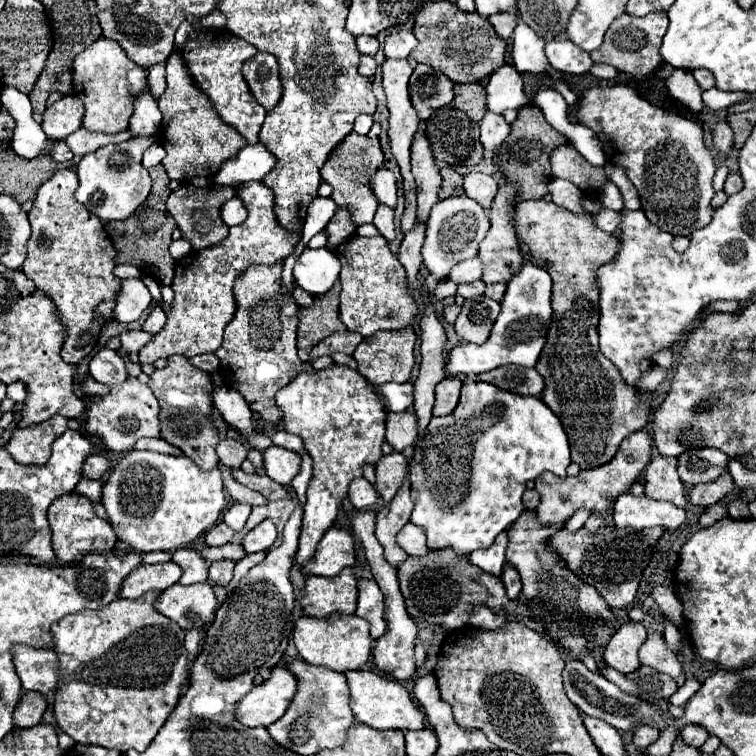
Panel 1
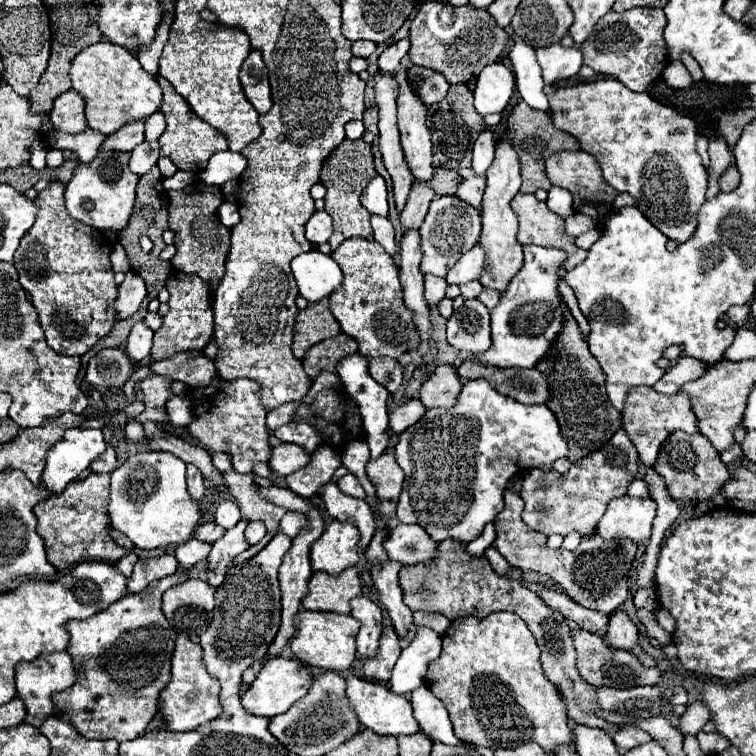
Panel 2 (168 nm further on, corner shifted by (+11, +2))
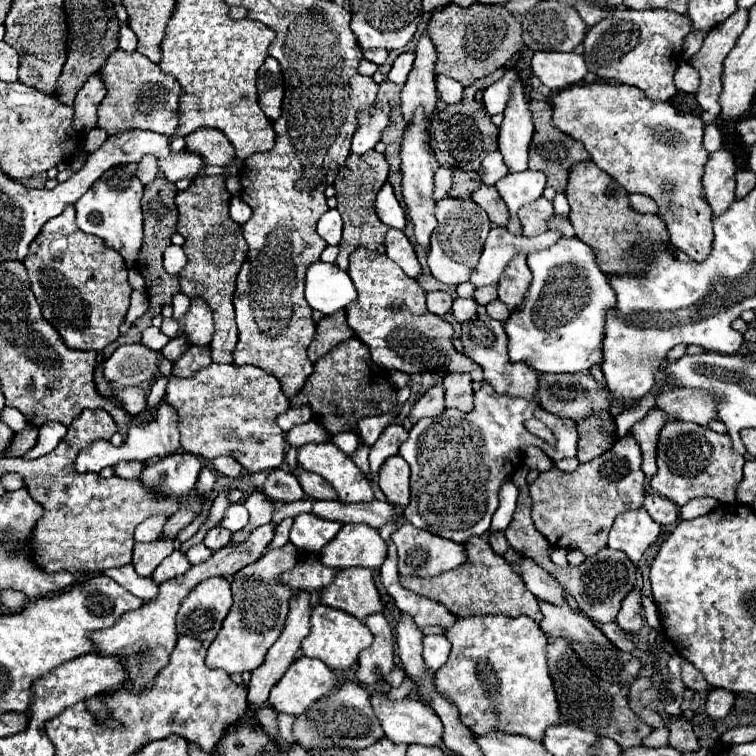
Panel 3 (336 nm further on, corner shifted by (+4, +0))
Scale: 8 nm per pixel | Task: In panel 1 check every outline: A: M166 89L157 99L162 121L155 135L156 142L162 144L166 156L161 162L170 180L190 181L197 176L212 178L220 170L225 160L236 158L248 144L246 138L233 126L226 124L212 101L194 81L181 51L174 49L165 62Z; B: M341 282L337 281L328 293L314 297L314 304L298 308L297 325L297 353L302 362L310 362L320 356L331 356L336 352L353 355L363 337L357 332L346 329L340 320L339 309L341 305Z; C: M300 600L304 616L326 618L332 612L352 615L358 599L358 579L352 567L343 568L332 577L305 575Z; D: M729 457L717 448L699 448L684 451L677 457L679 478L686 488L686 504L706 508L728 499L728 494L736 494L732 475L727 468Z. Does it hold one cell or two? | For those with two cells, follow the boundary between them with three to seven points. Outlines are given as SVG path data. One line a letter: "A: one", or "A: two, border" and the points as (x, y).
A: one
B: two, border (346, 329), (330, 333), (320, 340), (308, 352), (310, 359)
C: one
D: two, border (726, 466), (714, 480), (699, 482), (686, 488)

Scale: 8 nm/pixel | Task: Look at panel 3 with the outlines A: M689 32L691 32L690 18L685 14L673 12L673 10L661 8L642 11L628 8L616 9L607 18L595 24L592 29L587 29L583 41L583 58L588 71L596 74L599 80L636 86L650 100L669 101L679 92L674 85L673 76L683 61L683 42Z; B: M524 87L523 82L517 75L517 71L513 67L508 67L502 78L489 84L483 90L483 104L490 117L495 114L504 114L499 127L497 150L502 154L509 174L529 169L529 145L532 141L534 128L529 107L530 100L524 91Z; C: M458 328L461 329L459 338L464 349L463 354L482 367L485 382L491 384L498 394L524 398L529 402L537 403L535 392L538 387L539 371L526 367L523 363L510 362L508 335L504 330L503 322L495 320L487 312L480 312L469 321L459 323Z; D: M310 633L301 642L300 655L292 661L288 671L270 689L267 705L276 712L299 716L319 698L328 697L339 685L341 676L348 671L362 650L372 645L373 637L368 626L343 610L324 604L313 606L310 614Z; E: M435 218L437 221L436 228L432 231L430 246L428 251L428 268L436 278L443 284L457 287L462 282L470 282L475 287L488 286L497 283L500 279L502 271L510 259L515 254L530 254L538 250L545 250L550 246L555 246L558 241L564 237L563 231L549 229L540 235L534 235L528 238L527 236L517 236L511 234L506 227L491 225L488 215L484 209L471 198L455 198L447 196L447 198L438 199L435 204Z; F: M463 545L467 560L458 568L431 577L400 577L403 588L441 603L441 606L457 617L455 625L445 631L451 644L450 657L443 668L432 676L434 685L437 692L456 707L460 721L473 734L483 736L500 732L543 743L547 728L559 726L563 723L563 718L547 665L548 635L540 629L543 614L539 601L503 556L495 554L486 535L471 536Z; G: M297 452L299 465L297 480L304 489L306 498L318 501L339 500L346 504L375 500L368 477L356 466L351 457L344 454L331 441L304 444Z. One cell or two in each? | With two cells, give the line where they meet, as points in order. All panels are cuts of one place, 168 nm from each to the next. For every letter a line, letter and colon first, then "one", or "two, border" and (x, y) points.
A: one
B: two, border (519, 79), (511, 88), (511, 96), (503, 113)
C: one
D: two, border (300, 654), (317, 658), (340, 674)
E: two, border (491, 225), (484, 240), (483, 250), (468, 274), (469, 280)
F: two, border (457, 618), (475, 614), (527, 615), (539, 625)
G: two, border (299, 468), (301, 467), (323, 477), (335, 490), (337, 499)

